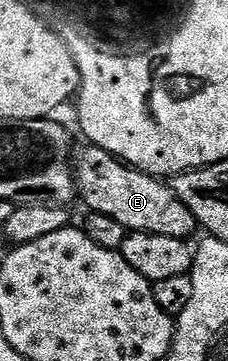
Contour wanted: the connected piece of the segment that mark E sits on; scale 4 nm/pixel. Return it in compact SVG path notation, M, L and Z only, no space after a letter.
M83 145L83 150L73 155L72 165L74 168L74 181L77 193L80 195L80 202L87 207L87 211L112 216L112 220L120 220L128 232L135 234L155 234L156 236L172 236L173 238L189 239L193 230L199 229L198 221L187 205L179 196L173 192L170 184L163 179L155 178L152 174L146 174L142 170L135 170L132 166L127 166L119 158L113 158L108 152L104 152L99 146Z

